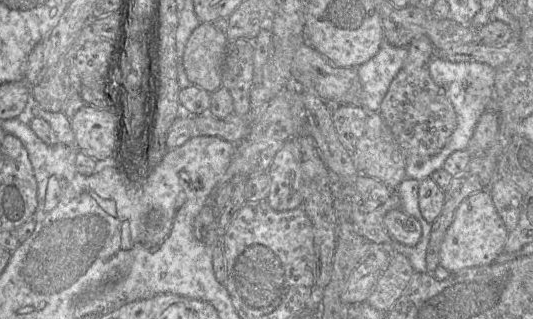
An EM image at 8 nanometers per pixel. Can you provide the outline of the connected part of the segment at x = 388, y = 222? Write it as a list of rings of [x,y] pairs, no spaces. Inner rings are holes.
[[[402,209],[387,212],[383,223],[391,238],[400,244],[415,246],[421,238],[422,228],[419,221]]]

